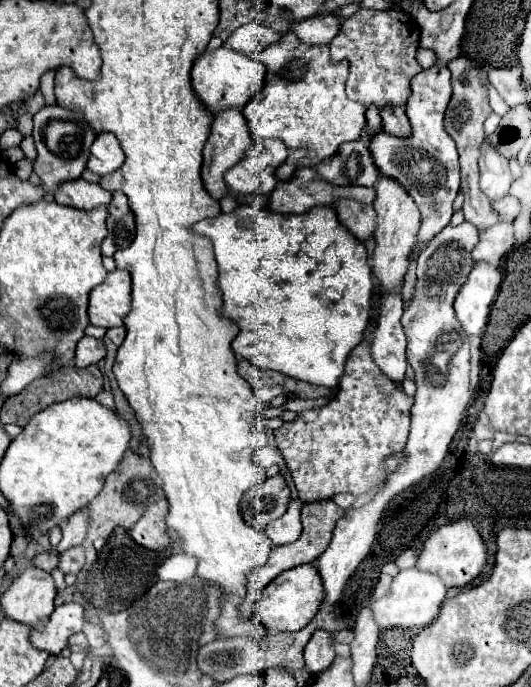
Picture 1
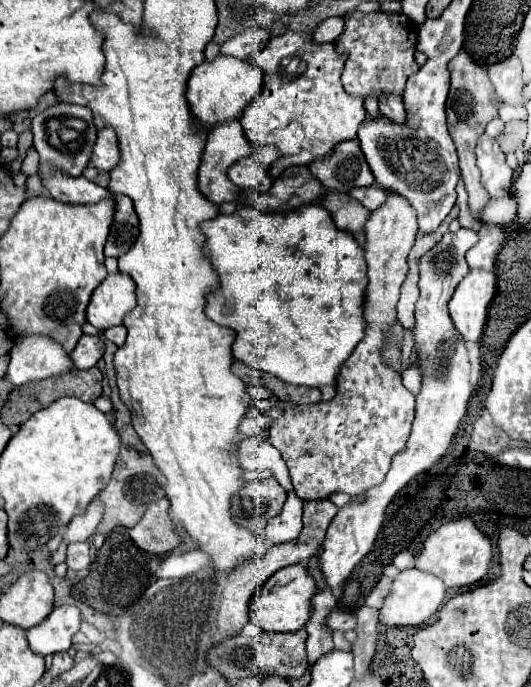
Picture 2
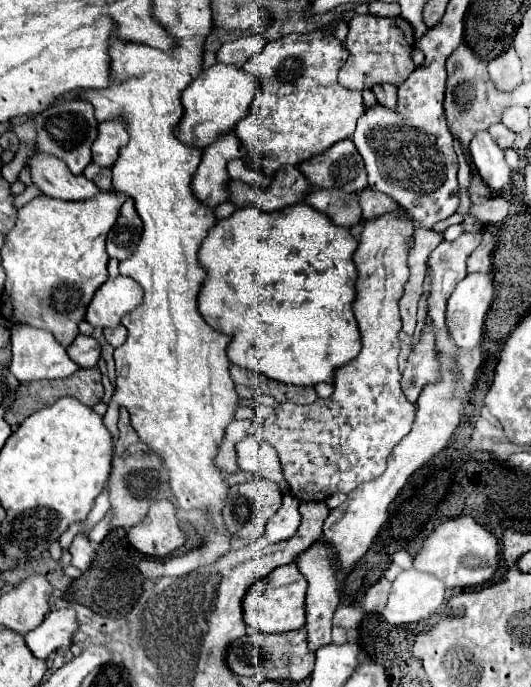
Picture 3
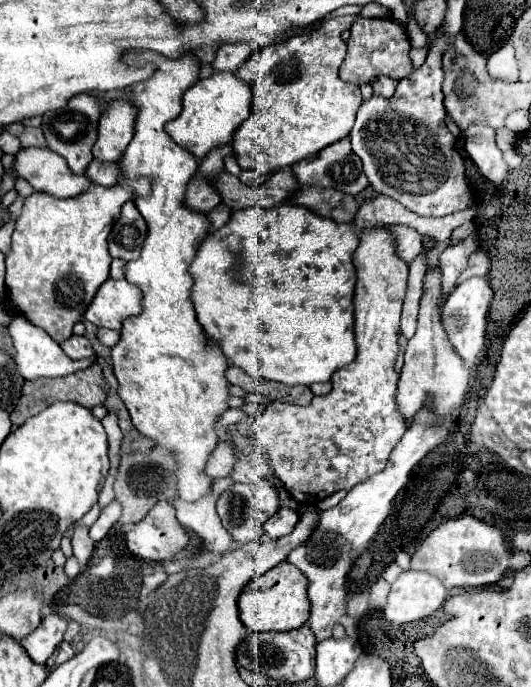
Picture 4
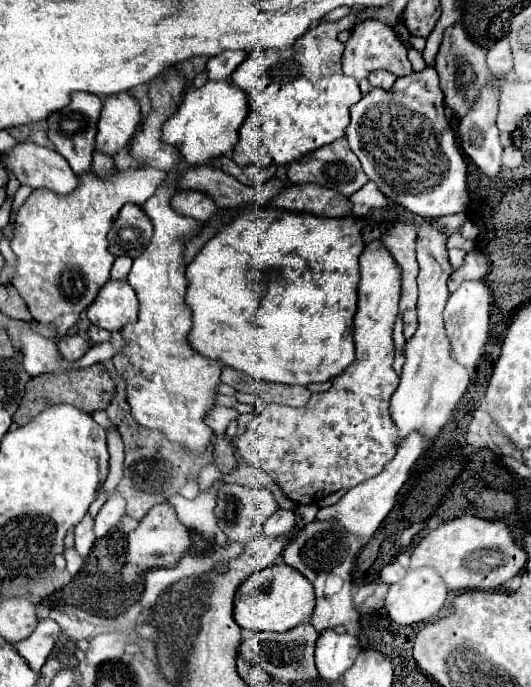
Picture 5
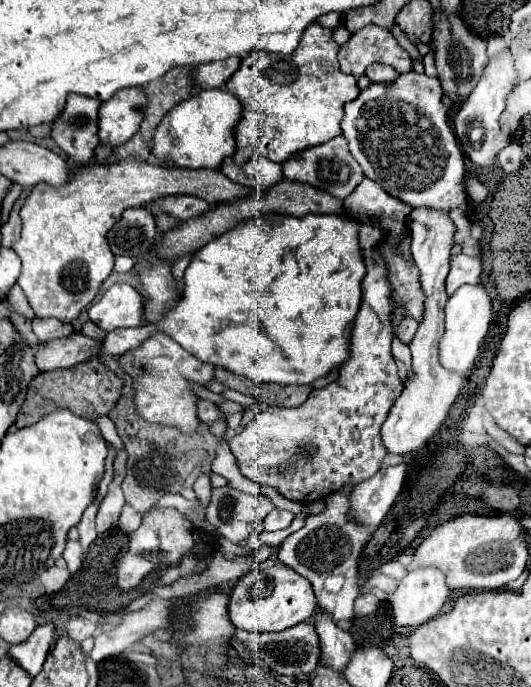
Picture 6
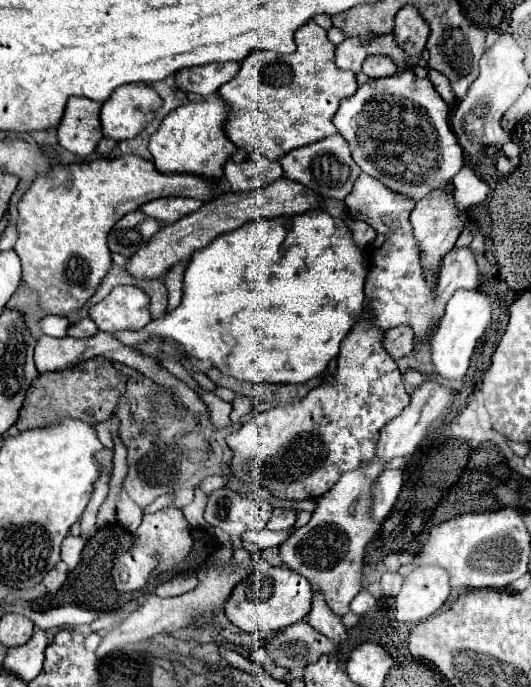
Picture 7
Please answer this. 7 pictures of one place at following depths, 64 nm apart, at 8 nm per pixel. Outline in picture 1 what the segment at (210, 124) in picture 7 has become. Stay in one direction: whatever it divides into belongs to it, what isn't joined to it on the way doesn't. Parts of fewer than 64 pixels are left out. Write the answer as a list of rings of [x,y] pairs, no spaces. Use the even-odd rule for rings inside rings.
[[[222,46],[214,52],[204,52],[202,56],[198,56],[198,60],[192,66],[192,88],[198,100],[204,104],[204,108],[212,116],[216,116],[228,108],[246,106],[250,98],[262,88],[264,74],[266,68],[260,62]]]

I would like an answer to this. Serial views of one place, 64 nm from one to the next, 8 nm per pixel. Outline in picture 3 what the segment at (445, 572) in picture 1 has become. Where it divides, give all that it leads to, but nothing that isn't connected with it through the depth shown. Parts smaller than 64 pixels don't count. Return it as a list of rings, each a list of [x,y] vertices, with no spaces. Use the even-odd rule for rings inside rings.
[[[458,516],[442,522],[422,544],[414,558],[414,568],[434,574],[446,588],[480,586],[492,580],[500,566],[500,542],[498,538],[480,526],[472,516]]]

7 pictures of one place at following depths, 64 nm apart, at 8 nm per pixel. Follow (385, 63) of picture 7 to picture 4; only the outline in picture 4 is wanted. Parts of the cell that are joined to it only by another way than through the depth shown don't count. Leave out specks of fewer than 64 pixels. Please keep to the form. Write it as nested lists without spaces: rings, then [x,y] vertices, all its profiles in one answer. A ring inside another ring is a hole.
[[[376,78],[370,84],[372,84],[376,94],[382,94],[386,98],[390,98],[394,94],[394,90],[396,90],[396,80],[392,80],[392,78]]]

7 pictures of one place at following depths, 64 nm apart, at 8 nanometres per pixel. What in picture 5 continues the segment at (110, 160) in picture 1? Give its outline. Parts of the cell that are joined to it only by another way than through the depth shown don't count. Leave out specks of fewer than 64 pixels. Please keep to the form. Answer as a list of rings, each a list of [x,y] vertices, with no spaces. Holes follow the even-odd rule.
[[[120,92],[116,96],[108,96],[104,100],[98,134],[96,134],[96,150],[114,154],[136,134],[140,122],[140,102],[130,92]]]

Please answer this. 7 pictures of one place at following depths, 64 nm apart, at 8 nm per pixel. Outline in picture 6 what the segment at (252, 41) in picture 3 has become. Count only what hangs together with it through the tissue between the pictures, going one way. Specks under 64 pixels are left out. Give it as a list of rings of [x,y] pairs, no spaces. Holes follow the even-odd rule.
[[[226,58],[220,62],[196,66],[190,72],[190,76],[192,76],[192,82],[196,82],[202,90],[222,88],[226,84],[226,80],[238,70],[238,66],[240,66],[240,58]]]

